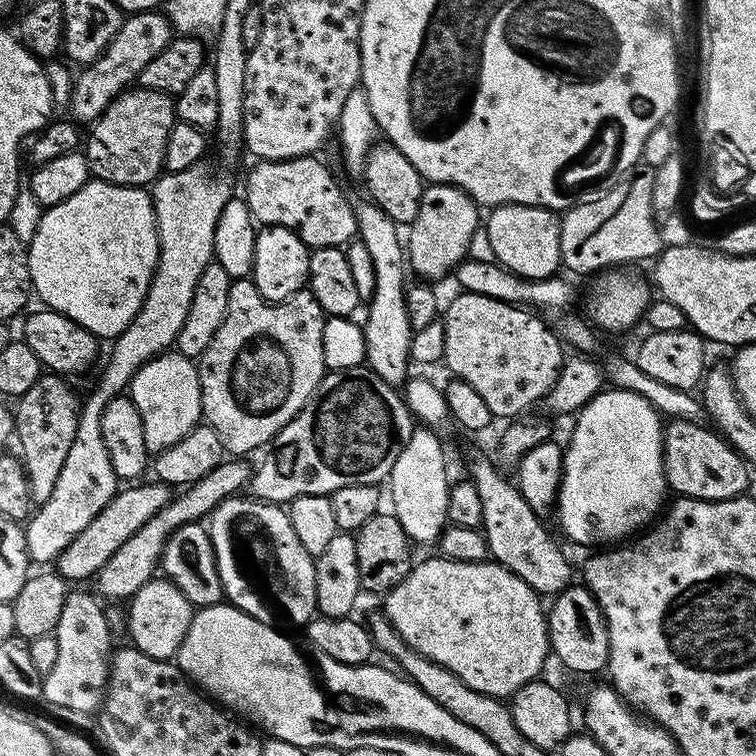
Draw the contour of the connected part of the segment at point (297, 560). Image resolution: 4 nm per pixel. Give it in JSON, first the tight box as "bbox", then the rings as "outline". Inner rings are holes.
{"bbox":[206,494,317,625],"outline":[[[237,494],[223,500],[206,520],[227,603],[264,624],[307,625],[317,615],[315,559],[304,549],[302,542],[298,542],[298,534],[294,534],[294,526],[290,526],[290,518],[281,505],[265,504],[263,500],[245,496]]]}

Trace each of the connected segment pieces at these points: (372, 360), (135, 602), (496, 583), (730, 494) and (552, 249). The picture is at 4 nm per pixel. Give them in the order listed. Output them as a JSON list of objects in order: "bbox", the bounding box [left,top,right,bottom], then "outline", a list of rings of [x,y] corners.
[{"bbox":[356,202,413,386],"outline":[[[371,202],[358,204],[356,211],[357,237],[366,245],[373,259],[375,288],[368,301],[366,320],[362,322],[364,330],[364,349],[367,367],[378,374],[383,381],[393,386],[403,385],[409,377],[411,356],[409,342],[413,330],[409,324],[405,304],[407,261],[399,227],[383,210]]]},{"bbox":[126,578,193,660],"outline":[[[153,578],[146,582],[146,586],[142,586],[142,590],[138,590],[138,594],[132,596],[127,605],[126,632],[132,635],[131,643],[138,650],[142,650],[142,654],[150,654],[150,658],[155,660],[172,660],[190,630],[193,613],[193,604],[186,598],[186,594],[182,594],[182,590],[178,590],[178,586],[174,586],[167,578]]]},{"bbox":[382,558,550,698],"outline":[[[435,558],[436,560],[424,560],[415,565],[412,571],[406,574],[406,578],[402,578],[402,582],[398,582],[398,586],[394,586],[383,597],[384,605],[382,611],[388,617],[388,621],[394,626],[394,630],[398,630],[398,634],[407,644],[418,654],[422,654],[426,658],[430,658],[434,662],[438,662],[446,670],[450,670],[454,674],[458,674],[458,678],[462,678],[462,682],[466,682],[466,686],[470,686],[474,690],[478,690],[482,694],[490,694],[501,698],[511,698],[522,686],[526,686],[531,680],[537,679],[541,675],[540,672],[544,668],[544,663],[550,660],[550,645],[548,642],[548,618],[546,615],[545,605],[540,605],[541,597],[534,591],[526,581],[515,576],[508,568],[497,562],[489,562],[488,560],[479,560],[478,562],[458,562],[457,560],[445,560],[443,558]]]},{"bbox":[664,420,749,500],"outline":[[[672,420],[669,425],[664,428],[664,473],[673,493],[676,491],[676,494],[690,500],[729,500],[749,491],[749,465],[719,432],[711,427],[703,428],[703,423],[694,420]]]},{"bbox":[486,204,561,280],"outline":[[[501,204],[489,212],[492,213],[487,213],[486,228],[488,224],[488,244],[495,263],[527,280],[546,280],[561,271],[561,217],[553,209],[536,208],[533,204]]]}]

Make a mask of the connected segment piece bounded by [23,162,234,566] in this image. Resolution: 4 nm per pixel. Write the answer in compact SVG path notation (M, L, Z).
M201 162L177 172L165 171L151 185L156 237L160 243L156 273L152 276L138 314L130 326L126 326L126 330L111 341L112 353L92 393L83 397L78 430L66 454L66 463L58 474L58 483L50 498L46 498L46 502L39 505L23 525L28 559L33 565L48 566L56 561L118 491L118 477L110 462L110 450L106 450L106 441L102 438L102 414L113 398L125 395L134 374L146 361L175 345L182 322L186 322L186 314L190 314L190 302L194 302L198 278L202 278L202 270L213 263L214 226L218 226L218 214L222 214L222 206L233 199L234 192L227 170L208 163Z

